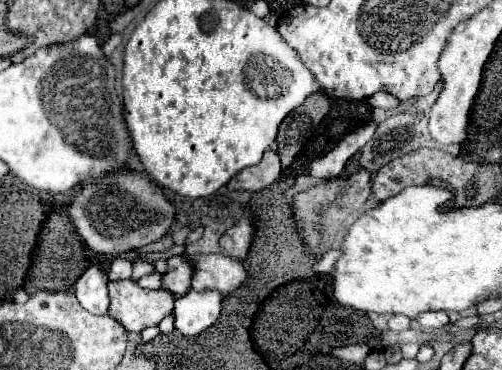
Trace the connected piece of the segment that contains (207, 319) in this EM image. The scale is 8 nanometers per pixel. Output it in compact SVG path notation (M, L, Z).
M189 290L175 300L175 328L185 336L197 336L207 330L221 312L223 294L219 290Z

